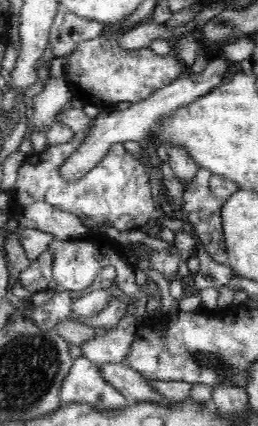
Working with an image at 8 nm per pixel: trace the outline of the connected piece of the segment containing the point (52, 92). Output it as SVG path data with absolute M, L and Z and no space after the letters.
M49 77L45 87L39 87L37 97L33 101L35 115L33 115L31 127L49 133L55 123L55 117L71 101L71 97L73 97L73 93L63 77Z

